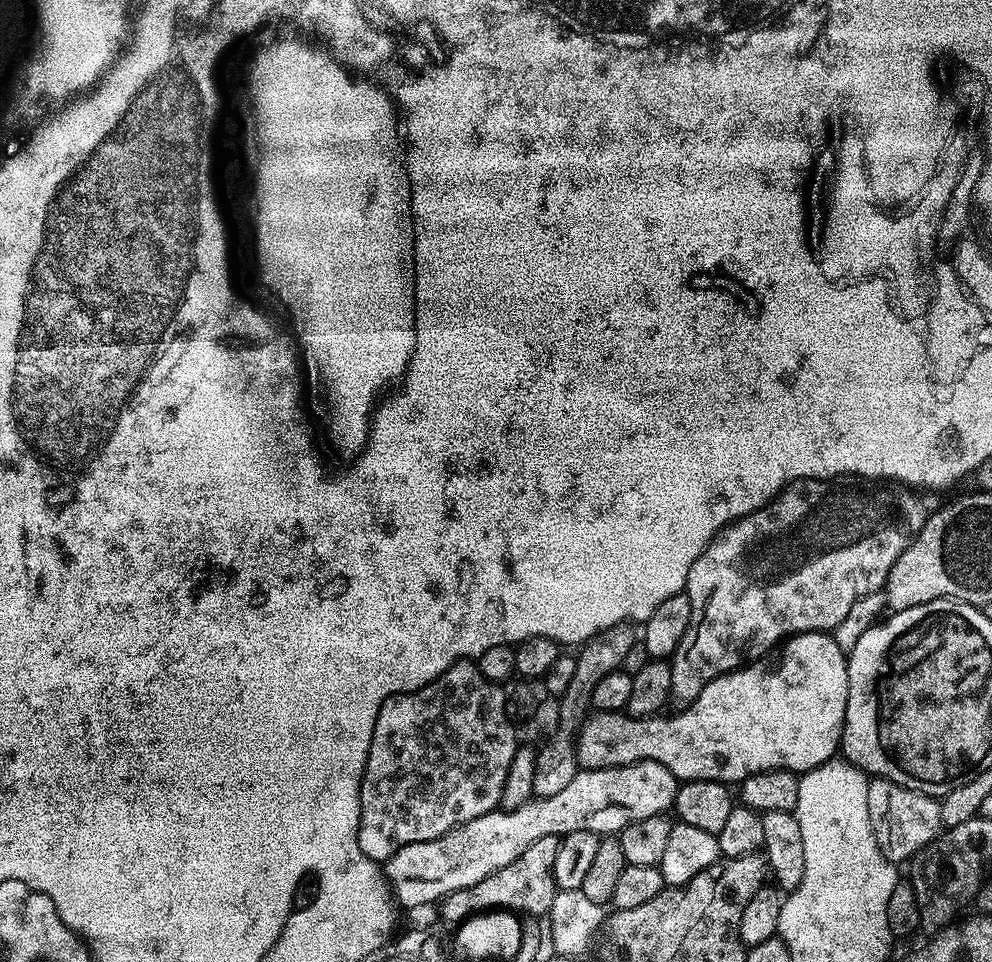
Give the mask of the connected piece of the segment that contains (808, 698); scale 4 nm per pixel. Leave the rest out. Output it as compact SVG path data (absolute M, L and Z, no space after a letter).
M801 632L793 635L791 639L783 645L784 653L780 656L780 665L777 668L767 668L764 662L752 662L747 666L741 666L734 672L727 672L724 676L714 678L698 694L698 698L692 704L687 705L677 716L672 716L668 724L663 719L663 715L657 714L647 718L630 716L624 712L596 712L589 715L587 719L579 725L580 737L575 737L576 759L581 769L585 768L617 768L633 764L639 760L653 760L666 770L670 770L676 776L677 781L685 780L722 780L725 782L742 782L748 776L753 776L759 772L768 772L772 768L786 768L790 772L803 774L809 772L811 768L826 763L837 755L842 744L842 733L844 730L844 715L846 714L846 702L848 701L848 661L846 653L840 649L835 635L827 632Z

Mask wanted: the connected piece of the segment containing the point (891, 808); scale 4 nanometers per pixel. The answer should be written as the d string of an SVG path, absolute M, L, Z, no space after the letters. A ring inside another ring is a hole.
M881 776L869 779L866 806L870 810L870 826L874 830L880 853L893 862L911 861L917 852L927 848L942 831L940 800L937 797L906 790L906 786L898 786L898 782L890 782Z

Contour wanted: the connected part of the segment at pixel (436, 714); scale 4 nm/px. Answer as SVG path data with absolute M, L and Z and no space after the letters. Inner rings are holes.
M471 659L458 660L452 664L434 682L421 684L419 688L401 691L378 710L378 722L374 722L374 738L370 738L370 754L364 757L364 777L360 783L360 829L358 830L358 846L362 854L377 862L386 862L402 846L410 846L414 842L430 842L442 834L456 828L459 824L470 822L470 818L482 818L482 814L495 812L500 808L500 798L506 782L507 770L518 747L513 721L508 718L506 692L497 681L487 680L482 674L479 663Z

